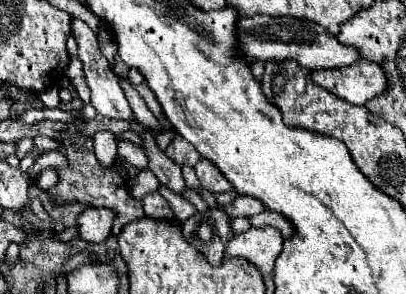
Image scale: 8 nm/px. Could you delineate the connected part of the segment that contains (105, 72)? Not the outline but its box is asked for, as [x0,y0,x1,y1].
[71,18,137,122]

